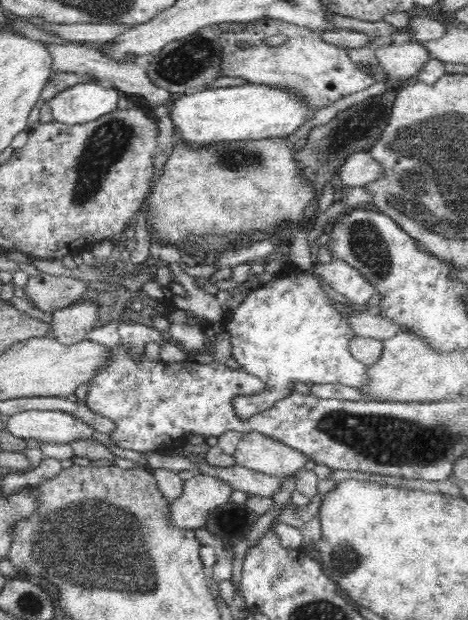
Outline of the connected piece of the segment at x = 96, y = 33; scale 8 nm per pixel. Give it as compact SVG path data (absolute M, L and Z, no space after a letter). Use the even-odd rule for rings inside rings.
M85 22L85 24L45 24L44 30L54 34L59 38L70 40L70 42L108 42L119 36L122 32L127 32L131 27L130 24L93 24Z

